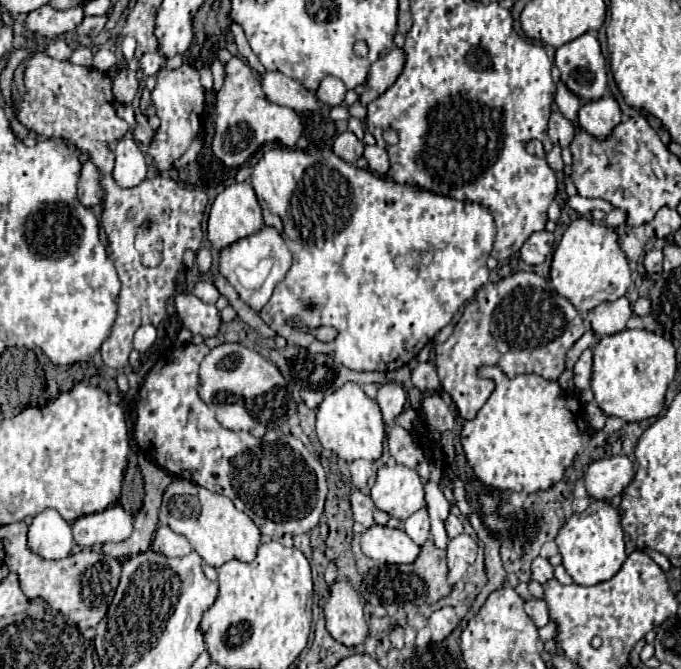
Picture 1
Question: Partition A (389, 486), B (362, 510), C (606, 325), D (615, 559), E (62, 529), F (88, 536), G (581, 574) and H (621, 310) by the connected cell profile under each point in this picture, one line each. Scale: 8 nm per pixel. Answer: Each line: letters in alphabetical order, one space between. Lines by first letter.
A
B
C H
D G
E
F

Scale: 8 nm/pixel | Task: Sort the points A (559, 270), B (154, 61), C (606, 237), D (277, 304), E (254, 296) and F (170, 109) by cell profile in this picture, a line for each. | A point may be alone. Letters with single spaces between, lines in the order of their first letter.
A C
B
D
E
F

